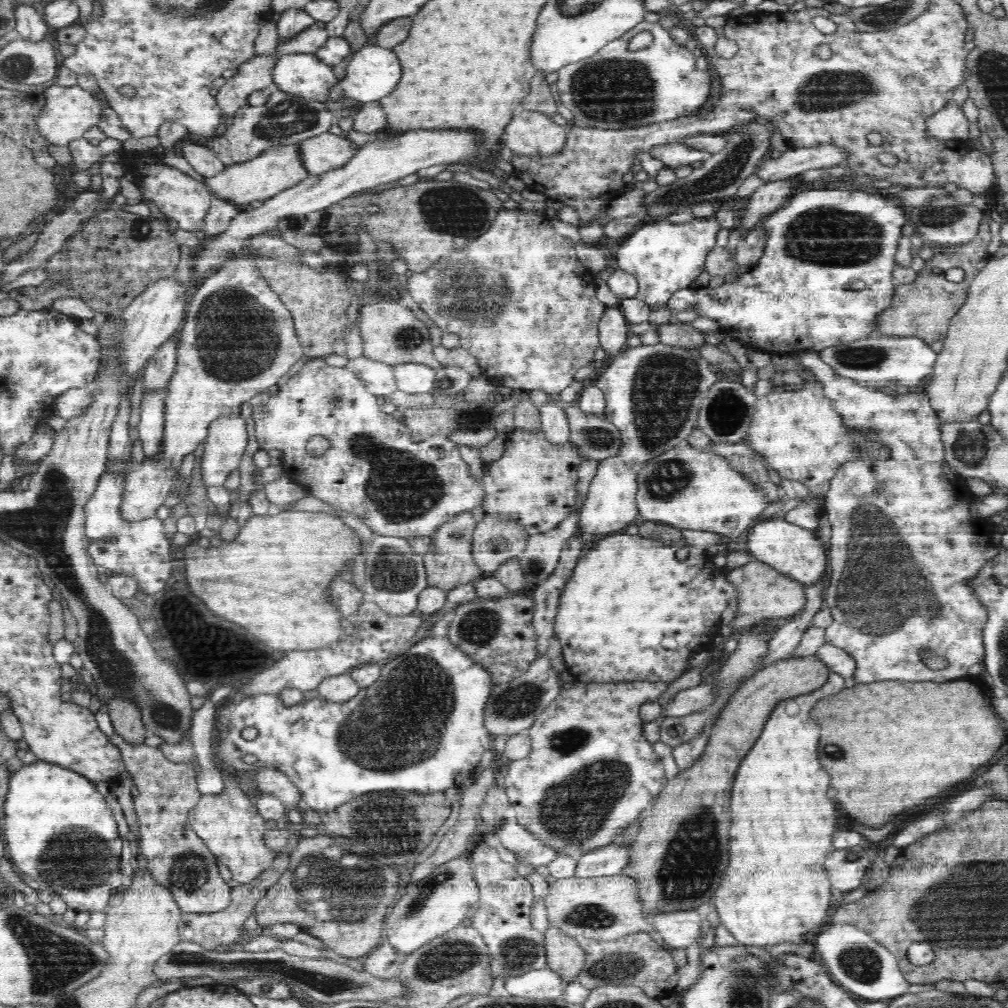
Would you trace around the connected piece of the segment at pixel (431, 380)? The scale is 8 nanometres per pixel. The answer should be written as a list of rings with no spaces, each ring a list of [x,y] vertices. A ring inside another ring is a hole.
[[[398,364],[392,370],[399,391],[408,394],[430,393],[436,386],[436,370],[424,364]]]

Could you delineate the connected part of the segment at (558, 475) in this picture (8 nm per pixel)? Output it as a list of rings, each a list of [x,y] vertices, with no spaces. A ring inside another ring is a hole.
[[[515,429],[511,439],[505,441],[503,456],[494,463],[485,464],[482,477],[482,483],[484,483],[482,507],[485,515],[500,515],[506,521],[516,521],[524,525],[528,536],[551,531],[577,509],[579,494],[575,486],[583,460],[578,449],[571,442],[552,444],[544,438],[542,432]]]

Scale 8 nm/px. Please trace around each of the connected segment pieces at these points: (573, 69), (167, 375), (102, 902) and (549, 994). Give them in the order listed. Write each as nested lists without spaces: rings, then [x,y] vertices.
[[[643,20],[639,22],[634,27],[636,32],[642,32],[643,30],[648,30],[650,34],[653,35],[653,42],[649,47],[644,48],[644,50],[636,50],[634,52],[630,52],[628,50],[628,34],[624,34],[624,36],[620,36],[620,38],[616,38],[616,40],[612,40],[604,46],[604,48],[600,48],[594,56],[590,56],[587,59],[580,60],[578,62],[572,62],[563,66],[558,71],[558,79],[557,86],[559,90],[559,98],[562,100],[562,104],[568,108],[568,110],[572,111],[574,115],[574,125],[582,126],[582,128],[608,128],[608,130],[616,130],[616,128],[626,129],[626,128],[640,128],[642,126],[646,126],[646,124],[654,124],[654,122],[664,122],[664,120],[676,120],[676,118],[680,118],[680,116],[690,116],[690,114],[696,114],[698,112],[698,108],[704,104],[708,100],[708,96],[710,94],[710,83],[711,78],[706,70],[697,70],[695,63],[695,56],[686,49],[685,46],[678,44],[668,29],[664,29],[660,23],[651,23]]]
[[[177,338],[162,344],[143,370],[144,392],[166,388],[177,366]]]
[[[36,761],[31,764],[23,765],[20,770],[14,773],[9,780],[9,788],[6,795],[6,801],[4,804],[4,814],[6,815],[6,823],[4,824],[3,838],[8,845],[8,856],[11,861],[16,863],[16,867],[20,869],[20,873],[30,876],[36,882],[42,880],[43,886],[48,886],[48,888],[57,892],[68,905],[75,911],[90,911],[90,912],[100,912],[106,911],[108,908],[107,904],[112,892],[118,886],[128,887],[130,885],[130,877],[122,874],[121,862],[123,840],[118,836],[118,824],[109,808],[106,804],[106,800],[102,797],[102,794],[98,792],[96,785],[92,784],[92,781],[88,780],[85,776],[80,773],[72,772],[72,769],[64,768],[58,764],[52,764],[46,761]]]
[[[549,968],[530,970],[522,976],[505,980],[505,994],[526,1000],[556,1000],[562,995],[566,982]]]

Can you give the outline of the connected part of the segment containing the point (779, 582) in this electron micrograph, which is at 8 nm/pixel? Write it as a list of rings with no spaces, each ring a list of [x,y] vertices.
[[[752,559],[748,564],[734,568],[728,574],[728,582],[738,588],[738,612],[734,620],[734,628],[737,631],[740,631],[740,628],[748,630],[746,626],[765,618],[792,618],[803,610],[807,602],[805,584],[783,575],[759,560]]]

